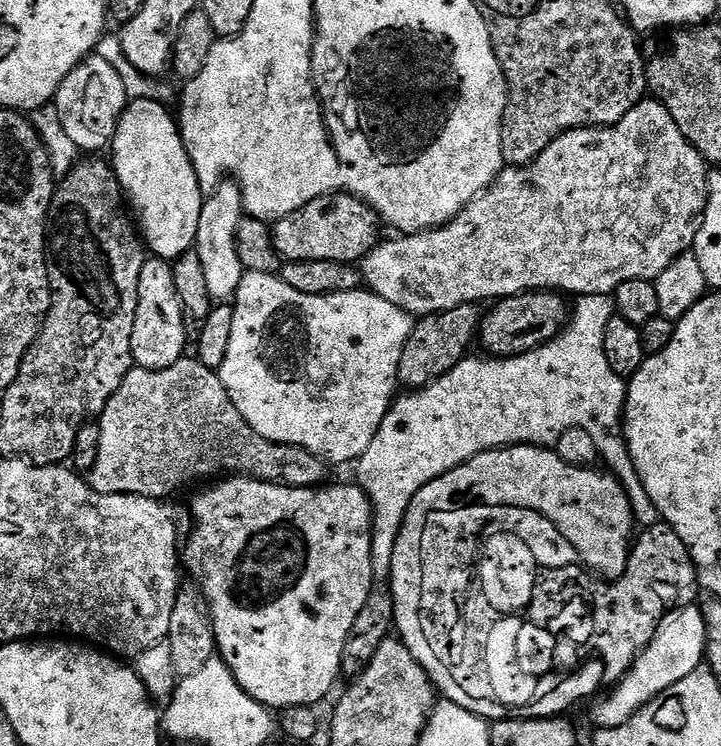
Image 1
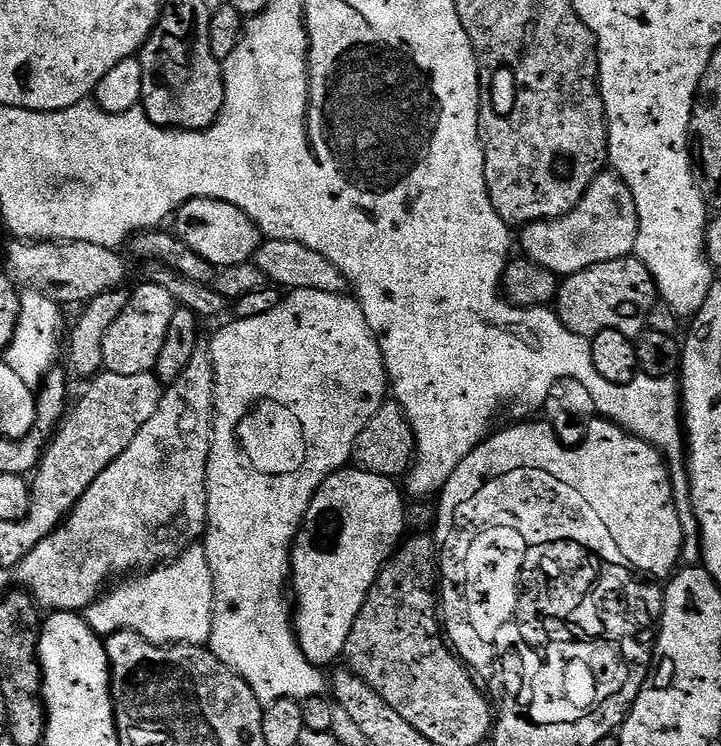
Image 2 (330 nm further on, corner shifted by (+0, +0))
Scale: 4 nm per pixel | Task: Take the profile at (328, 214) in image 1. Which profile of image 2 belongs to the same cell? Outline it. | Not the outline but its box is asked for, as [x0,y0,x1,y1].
[174,198,262,270]

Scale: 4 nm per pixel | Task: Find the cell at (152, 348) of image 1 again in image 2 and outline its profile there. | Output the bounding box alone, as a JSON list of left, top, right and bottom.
[104,282,178,374]

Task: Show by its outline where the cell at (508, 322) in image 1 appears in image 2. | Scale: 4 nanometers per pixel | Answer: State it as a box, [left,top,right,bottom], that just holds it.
[554,254,657,338]

